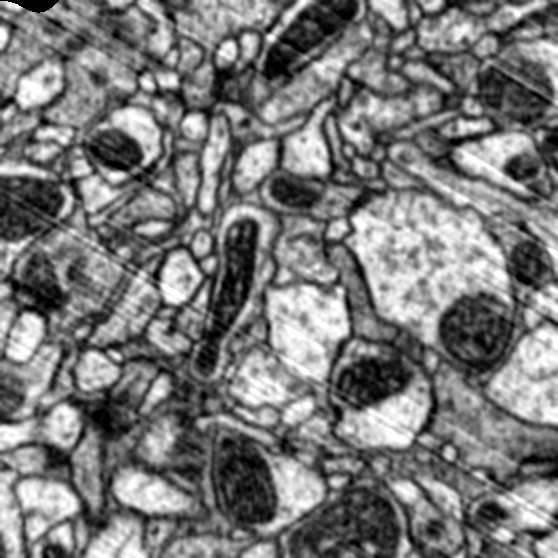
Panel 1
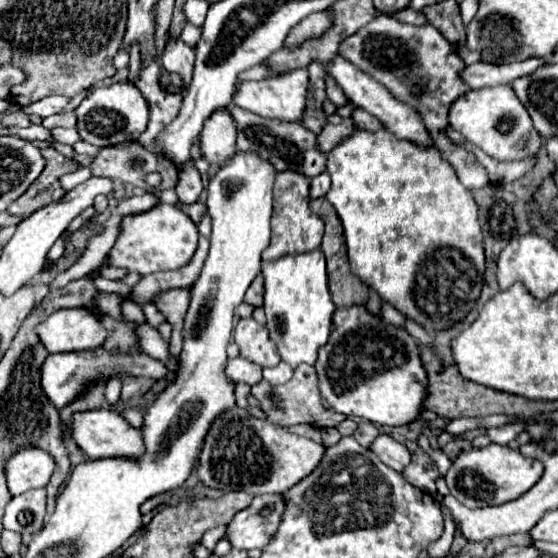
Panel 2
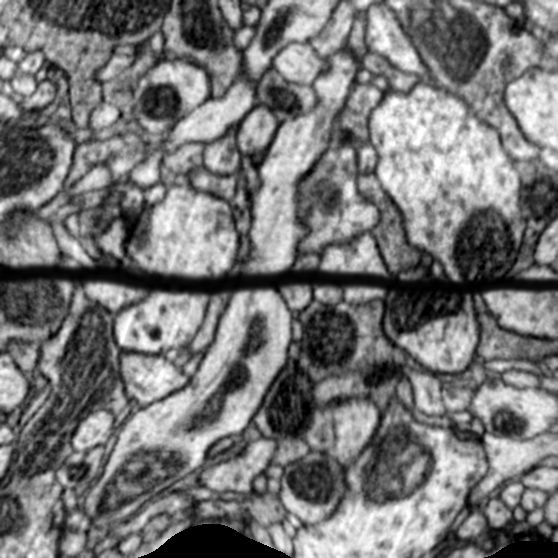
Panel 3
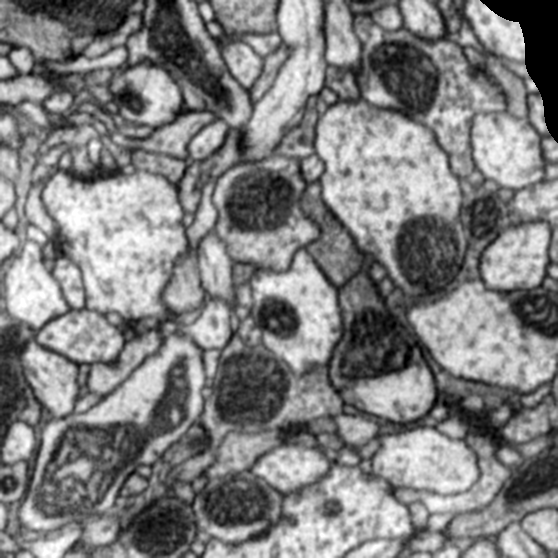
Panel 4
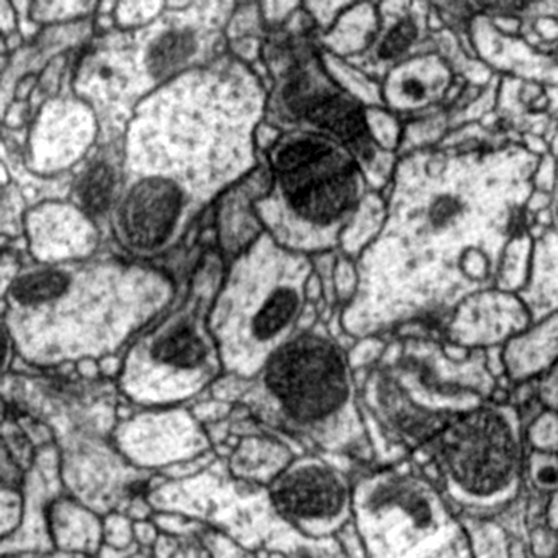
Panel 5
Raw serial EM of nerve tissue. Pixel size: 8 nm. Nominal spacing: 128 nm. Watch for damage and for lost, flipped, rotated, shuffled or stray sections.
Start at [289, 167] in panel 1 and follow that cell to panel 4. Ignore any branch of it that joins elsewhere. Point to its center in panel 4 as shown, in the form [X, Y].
[244, 64]

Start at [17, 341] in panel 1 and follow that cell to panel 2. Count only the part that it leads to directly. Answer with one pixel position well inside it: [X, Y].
[22, 256]

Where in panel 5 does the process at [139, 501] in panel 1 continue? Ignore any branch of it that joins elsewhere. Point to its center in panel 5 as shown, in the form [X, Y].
[531, 354]

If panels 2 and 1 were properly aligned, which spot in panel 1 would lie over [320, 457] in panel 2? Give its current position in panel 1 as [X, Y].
[330, 498]

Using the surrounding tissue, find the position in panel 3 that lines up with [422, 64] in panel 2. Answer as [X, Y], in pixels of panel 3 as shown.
[469, 35]

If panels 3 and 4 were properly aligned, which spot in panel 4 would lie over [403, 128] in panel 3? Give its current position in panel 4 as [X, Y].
[353, 149]

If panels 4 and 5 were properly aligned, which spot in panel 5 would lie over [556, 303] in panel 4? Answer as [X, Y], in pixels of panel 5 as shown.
[9, 283]

